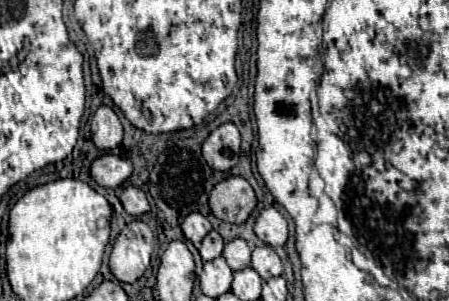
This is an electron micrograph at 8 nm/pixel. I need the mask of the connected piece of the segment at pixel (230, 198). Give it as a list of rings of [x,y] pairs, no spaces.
[[[230,176],[220,180],[210,192],[210,210],[224,222],[242,224],[256,208],[256,196],[252,186],[242,176]]]

